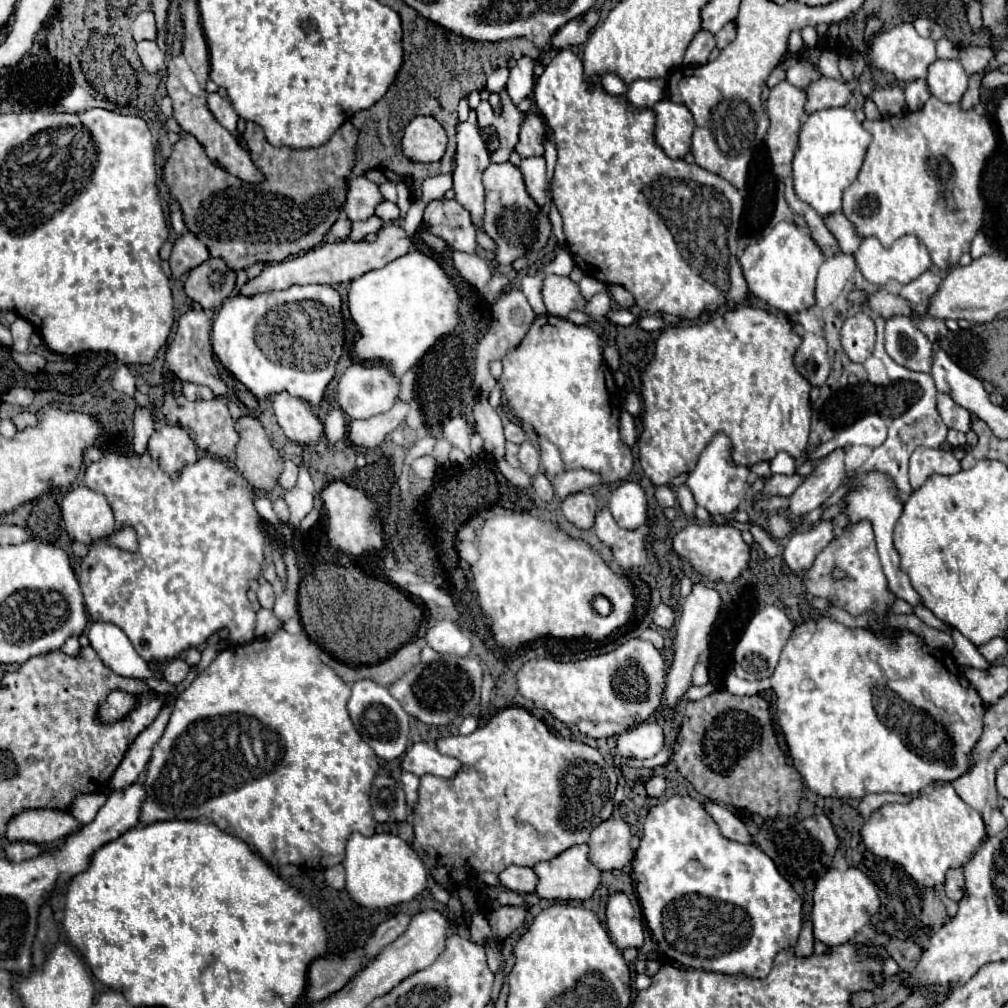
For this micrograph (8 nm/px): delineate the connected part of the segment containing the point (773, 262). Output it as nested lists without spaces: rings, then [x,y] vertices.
[[[780,222],[766,238],[762,238],[762,242],[748,246],[740,258],[748,290],[756,294],[760,300],[764,300],[768,306],[786,314],[802,312],[814,306],[816,274],[822,262],[822,248],[814,242],[810,234],[804,234],[792,222]]]

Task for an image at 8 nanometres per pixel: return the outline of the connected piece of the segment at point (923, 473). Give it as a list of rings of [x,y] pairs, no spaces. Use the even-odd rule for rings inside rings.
[[[920,446],[910,458],[910,484],[916,490],[932,474],[956,474],[958,470],[960,462],[950,450]]]

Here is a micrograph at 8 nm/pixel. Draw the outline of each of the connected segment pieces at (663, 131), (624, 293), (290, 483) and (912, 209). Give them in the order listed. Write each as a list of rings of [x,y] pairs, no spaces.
[[[660,100],[654,106],[656,114],[656,128],[654,138],[656,144],[668,158],[684,158],[690,150],[690,138],[694,130],[692,114],[686,106],[674,104],[670,100]]]
[[[612,284],[612,286],[610,286],[610,294],[612,294],[612,298],[616,300],[616,304],[622,306],[622,308],[632,308],[632,306],[636,304],[634,298],[632,298],[632,294],[630,294],[624,286]]]
[[[286,460],[284,462],[284,472],[278,480],[278,484],[284,488],[284,490],[292,490],[296,486],[296,480],[298,480],[298,466],[292,462],[292,460]]]
[[[932,96],[918,112],[908,112],[900,118],[866,120],[864,128],[872,134],[872,142],[866,148],[858,178],[844,190],[844,216],[854,224],[860,238],[874,236],[888,248],[900,236],[914,234],[926,244],[932,262],[940,270],[956,268],[982,226],[984,206],[979,184],[983,168],[996,148],[996,136],[988,118],[976,110],[960,110],[960,104],[938,102]]]

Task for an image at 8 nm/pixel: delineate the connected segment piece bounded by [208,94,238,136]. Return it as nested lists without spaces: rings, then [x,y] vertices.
[[[208,94],[208,108],[216,116],[216,120],[236,136],[236,124],[238,124],[238,112],[234,110],[232,102],[228,98],[222,98],[220,94]]]

